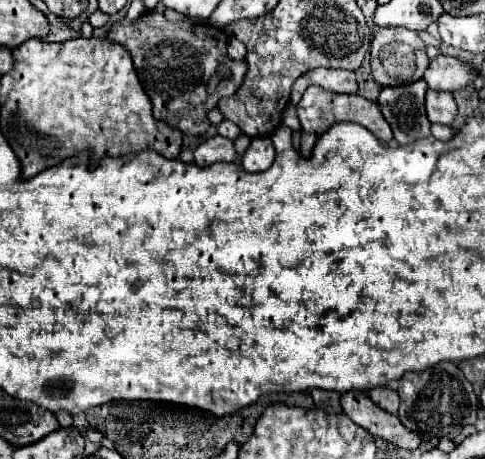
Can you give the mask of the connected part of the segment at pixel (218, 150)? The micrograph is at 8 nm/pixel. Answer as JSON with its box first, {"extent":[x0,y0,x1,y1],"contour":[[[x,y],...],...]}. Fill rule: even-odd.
{"extent":[195,135,237,167],"contour":[[[221,135],[207,139],[195,149],[195,163],[201,167],[213,165],[217,161],[235,161],[235,159],[237,159],[237,153],[235,153],[233,141]]]}

